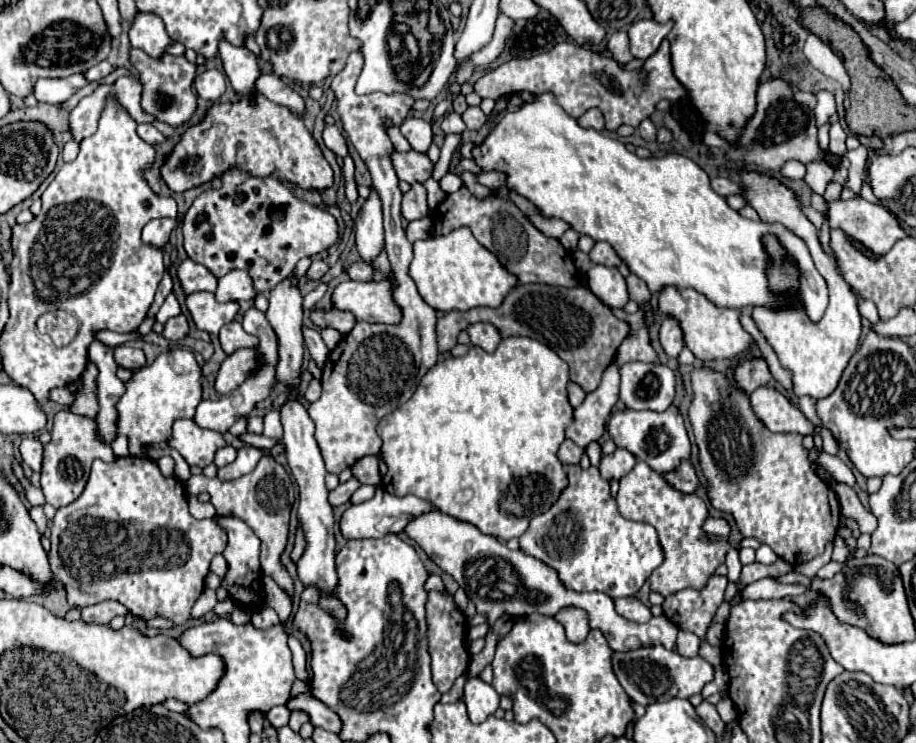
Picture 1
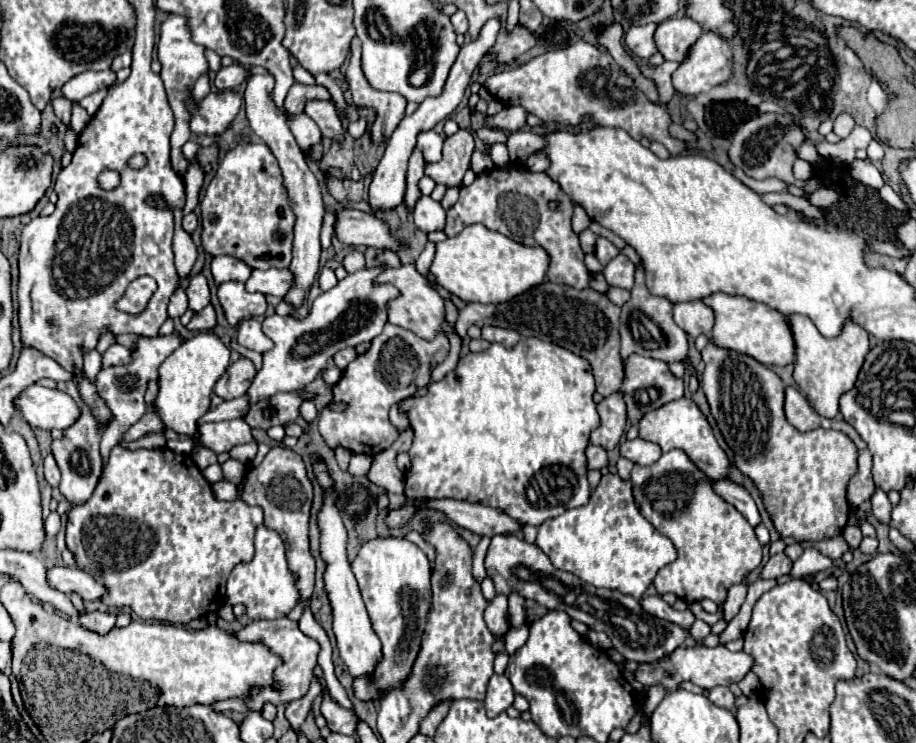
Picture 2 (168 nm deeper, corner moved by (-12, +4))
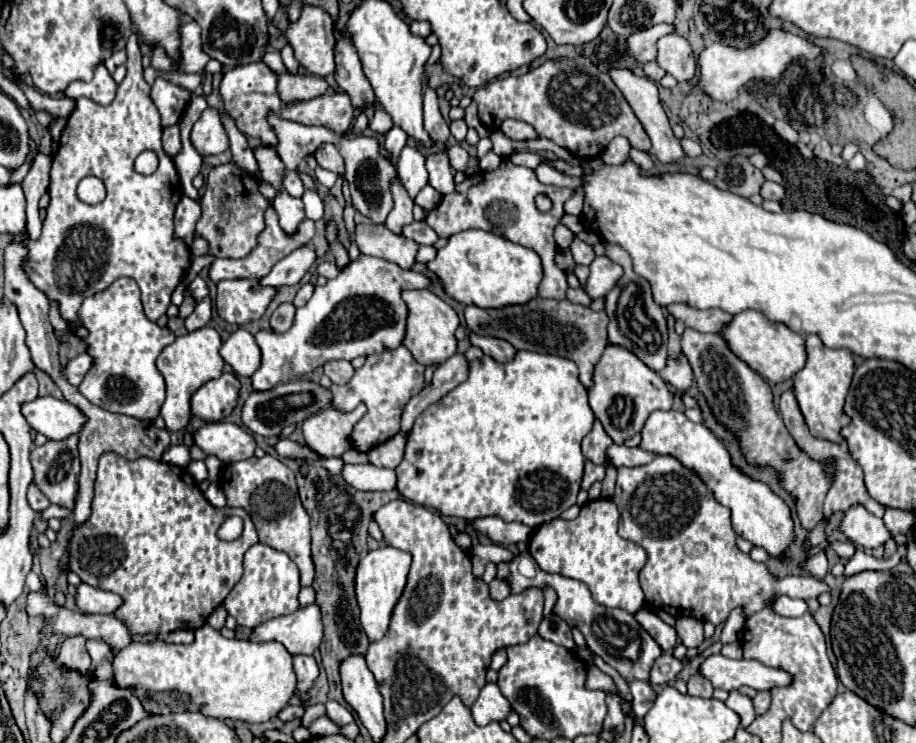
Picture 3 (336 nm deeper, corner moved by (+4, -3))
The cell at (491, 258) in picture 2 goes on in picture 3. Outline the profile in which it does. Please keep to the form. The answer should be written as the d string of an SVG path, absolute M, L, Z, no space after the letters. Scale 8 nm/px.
M468 229L452 235L446 247L438 249L436 259L428 263L428 269L440 279L440 283L444 283L442 289L450 299L484 309L528 303L536 297L538 283L542 279L540 257L532 249L480 229Z

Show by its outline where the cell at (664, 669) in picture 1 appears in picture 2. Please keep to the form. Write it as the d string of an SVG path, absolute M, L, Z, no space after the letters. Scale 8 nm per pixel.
M726 646L716 648L676 648L670 656L664 660L658 660L656 664L640 664L640 670L636 672L636 680L644 686L662 684L666 690L676 690L682 680L690 680L692 684L700 688L714 688L714 686L730 686L734 682L740 682L754 666L754 658L746 652L730 652Z

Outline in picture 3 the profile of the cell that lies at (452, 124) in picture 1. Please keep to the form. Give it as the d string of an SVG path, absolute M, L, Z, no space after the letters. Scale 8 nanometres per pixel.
M522 151L511 154L509 160L515 165L522 165L534 169L544 163L545 158L537 153Z

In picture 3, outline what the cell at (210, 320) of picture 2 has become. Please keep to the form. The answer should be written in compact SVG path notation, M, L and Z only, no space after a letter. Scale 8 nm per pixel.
M206 297L204 301L200 301L200 303L194 307L192 315L186 317L184 325L186 325L186 329L192 333L192 331L196 331L196 329L206 327L208 321L210 321L210 299Z

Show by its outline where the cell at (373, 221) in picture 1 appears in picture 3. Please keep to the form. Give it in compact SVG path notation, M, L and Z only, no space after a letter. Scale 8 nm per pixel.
M396 125L386 133L386 137L384 137L384 149L390 153L390 157L388 157L390 163L398 163L398 157L400 157L402 147L406 145L406 139L408 139L406 131L400 129L400 127L396 127Z

